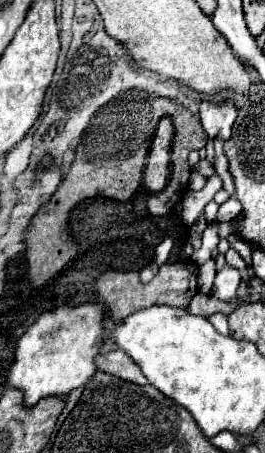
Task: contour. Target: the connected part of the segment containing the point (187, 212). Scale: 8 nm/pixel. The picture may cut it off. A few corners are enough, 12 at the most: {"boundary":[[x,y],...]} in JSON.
{"boundary":[[212,175],[204,189],[188,191],[182,199],[182,219],[188,227],[204,205],[222,189],[220,177]]}

